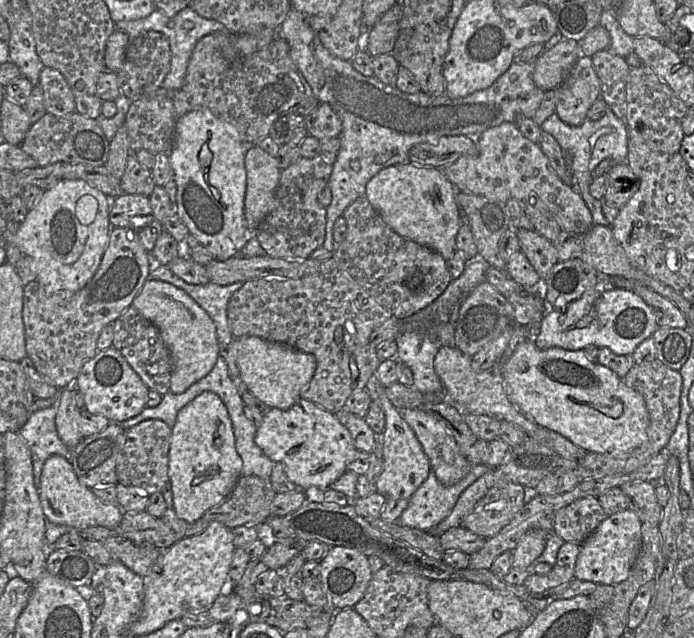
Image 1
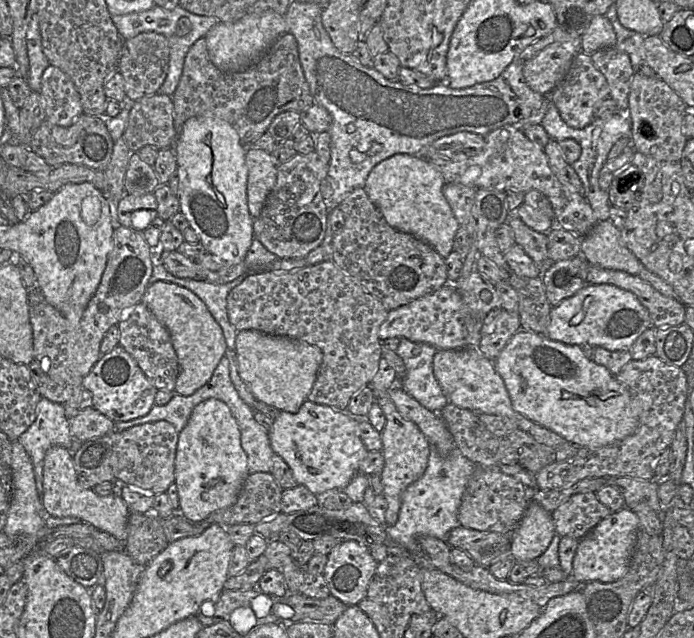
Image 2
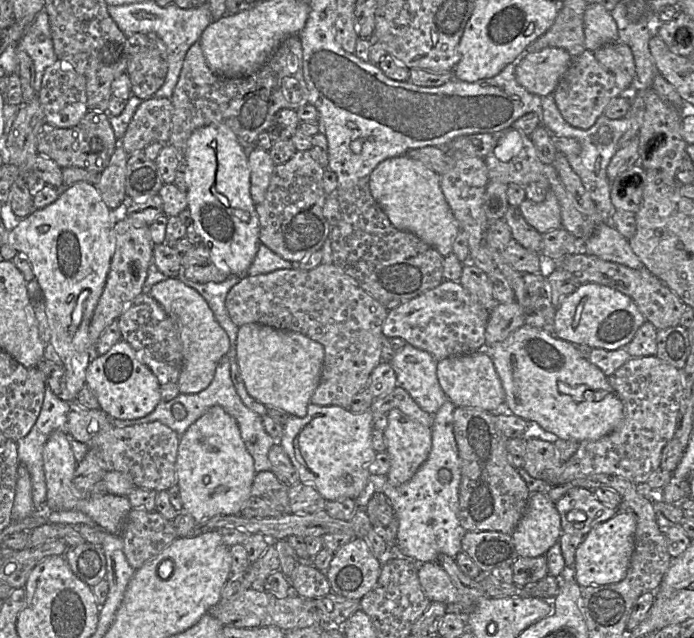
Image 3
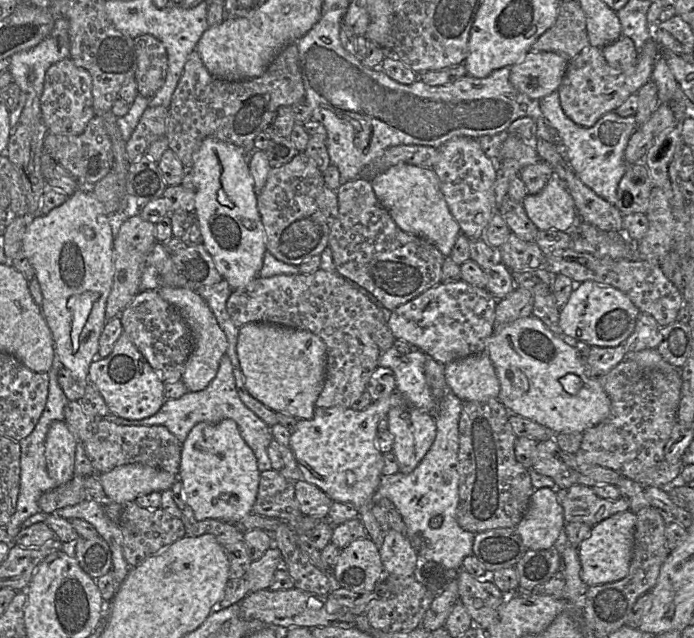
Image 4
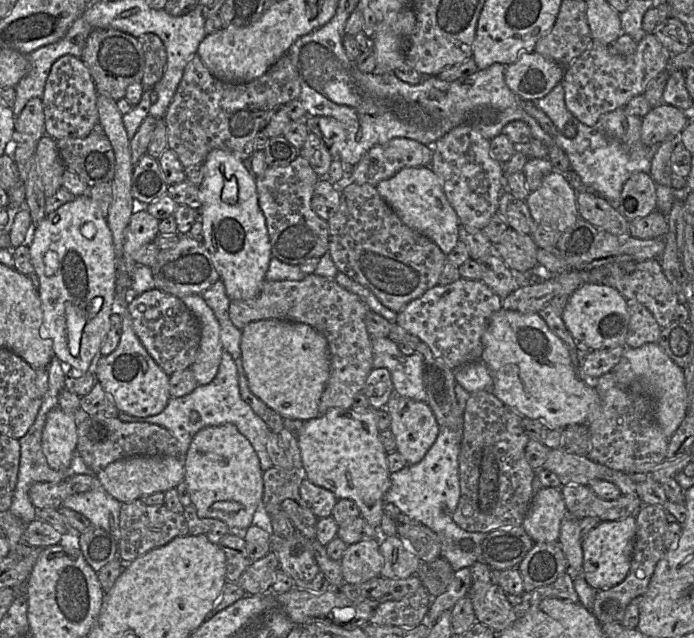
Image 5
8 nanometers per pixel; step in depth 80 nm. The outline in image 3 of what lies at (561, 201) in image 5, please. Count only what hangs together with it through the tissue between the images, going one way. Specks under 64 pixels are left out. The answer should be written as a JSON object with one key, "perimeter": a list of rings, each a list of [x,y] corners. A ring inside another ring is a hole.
{"perimeter":[[[549,190],[540,203],[525,199],[519,206],[525,221],[540,234],[562,228],[560,206],[555,194]]]}

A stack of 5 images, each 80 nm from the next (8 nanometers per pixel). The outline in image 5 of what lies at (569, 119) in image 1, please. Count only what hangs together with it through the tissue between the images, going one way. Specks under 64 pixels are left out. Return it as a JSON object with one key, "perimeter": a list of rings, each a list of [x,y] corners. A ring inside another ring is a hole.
{"perimeter":[[[647,33],[637,43],[635,52],[628,56],[612,53],[610,45],[592,41],[590,46],[564,70],[561,84],[564,90],[565,106],[578,121],[587,126],[593,126],[602,114],[624,107],[633,97],[642,95],[651,80],[668,68],[672,57],[671,52],[659,42],[653,33]]]}

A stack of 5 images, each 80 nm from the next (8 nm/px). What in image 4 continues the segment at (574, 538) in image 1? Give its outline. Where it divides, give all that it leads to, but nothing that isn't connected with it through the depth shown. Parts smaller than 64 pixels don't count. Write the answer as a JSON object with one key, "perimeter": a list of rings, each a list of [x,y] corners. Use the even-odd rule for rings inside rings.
{"perimeter":[[[586,485],[557,489],[557,496],[566,523],[580,522],[593,527],[616,513],[629,510],[628,503],[621,497],[617,500],[600,498]]]}

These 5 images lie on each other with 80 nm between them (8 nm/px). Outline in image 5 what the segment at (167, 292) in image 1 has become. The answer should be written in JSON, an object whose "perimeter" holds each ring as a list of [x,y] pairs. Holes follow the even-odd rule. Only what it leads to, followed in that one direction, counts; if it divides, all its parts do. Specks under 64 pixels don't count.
{"perimeter":[[[201,295],[184,296],[181,300],[197,318],[201,329],[199,350],[190,369],[198,385],[207,385],[217,375],[224,350],[220,340],[220,324]]]}

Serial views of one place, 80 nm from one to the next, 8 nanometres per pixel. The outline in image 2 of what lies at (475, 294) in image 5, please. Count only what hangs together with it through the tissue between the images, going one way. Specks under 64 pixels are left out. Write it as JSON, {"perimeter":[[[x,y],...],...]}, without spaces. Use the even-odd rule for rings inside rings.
{"perimeter":[[[444,285],[433,293],[389,311],[386,320],[379,328],[378,337],[381,342],[389,338],[405,338],[415,343],[429,344],[437,350],[467,348],[461,293],[454,285]]]}

